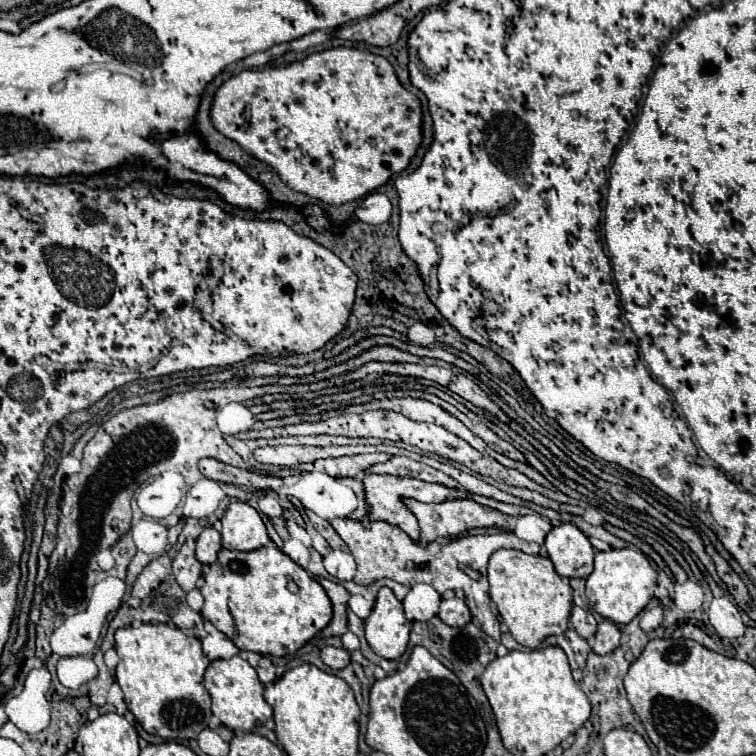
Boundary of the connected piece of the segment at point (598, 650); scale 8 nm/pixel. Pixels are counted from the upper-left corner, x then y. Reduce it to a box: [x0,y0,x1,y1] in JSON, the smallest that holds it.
[591,620,621,654]

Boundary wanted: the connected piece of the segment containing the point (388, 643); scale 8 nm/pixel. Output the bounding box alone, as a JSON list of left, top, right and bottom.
[365,588,411,660]

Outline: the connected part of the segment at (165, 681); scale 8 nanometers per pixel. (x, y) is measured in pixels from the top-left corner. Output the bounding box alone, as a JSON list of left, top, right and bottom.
[115,622,211,740]

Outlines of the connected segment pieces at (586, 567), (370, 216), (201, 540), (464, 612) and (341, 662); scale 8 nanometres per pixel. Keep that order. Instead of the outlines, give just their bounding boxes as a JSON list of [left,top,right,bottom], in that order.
[[545,524,595,578],[355,192,391,224],[197,528,221,564],[439,596,471,626],[321,646,349,670]]

